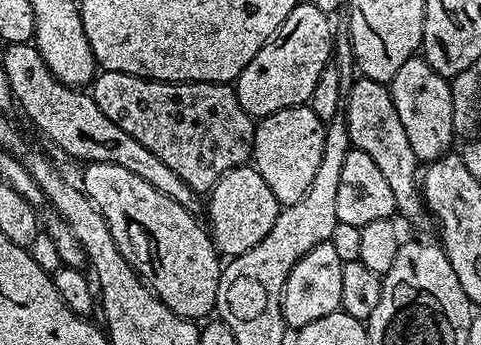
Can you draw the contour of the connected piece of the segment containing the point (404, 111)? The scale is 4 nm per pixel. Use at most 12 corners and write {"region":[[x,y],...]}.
{"region":[[421,55],[388,83],[419,162],[451,152],[451,82]]}

